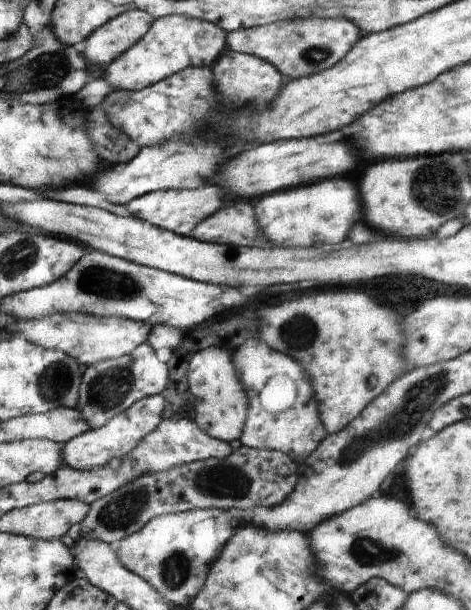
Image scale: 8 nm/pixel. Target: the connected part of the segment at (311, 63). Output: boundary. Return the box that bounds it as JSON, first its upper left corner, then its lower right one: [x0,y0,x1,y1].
[227,17,359,78]

